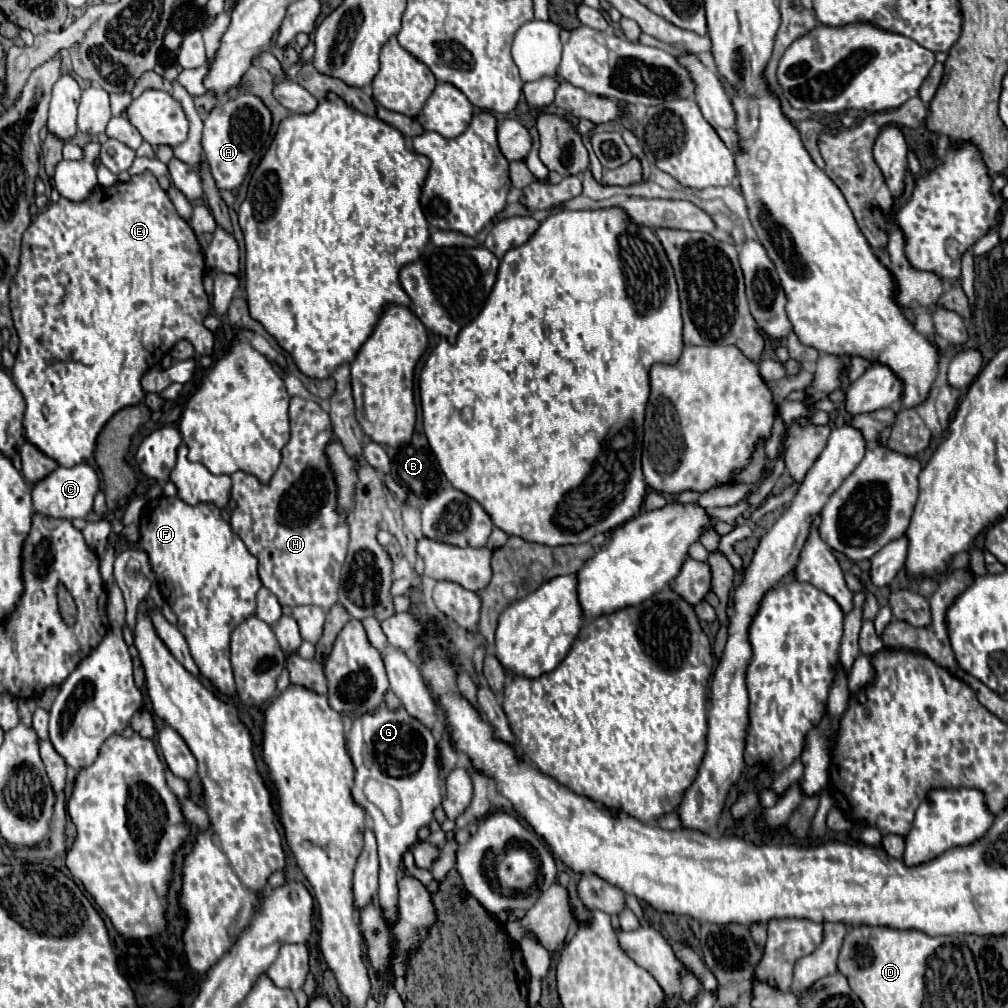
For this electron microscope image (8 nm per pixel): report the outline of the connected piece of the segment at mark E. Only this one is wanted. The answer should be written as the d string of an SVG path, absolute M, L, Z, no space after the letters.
M150 173L136 175L128 183L118 181L112 187L98 185L86 201L72 203L66 199L60 199L58 203L50 203L46 211L40 211L38 215L34 215L32 223L26 229L24 239L22 239L22 255L20 255L18 273L14 275L12 285L10 285L10 309L12 309L14 327L20 337L20 347L18 347L16 361L14 361L10 375L26 401L26 413L24 413L26 441L32 443L38 451L42 451L44 455L48 455L62 467L74 467L78 463L84 463L86 459L92 457L92 453L96 449L96 439L98 439L104 423L120 409L138 405L144 399L144 389L140 385L140 377L144 375L144 371L158 365L162 361L162 357L180 339L188 339L194 345L198 355L212 355L214 335L204 325L204 313L206 315L210 313L210 303L208 303L208 295L204 293L204 287L202 287L202 277L204 277L202 247L198 245L196 235L192 233L192 227L176 213L166 191L158 185L156 177Z

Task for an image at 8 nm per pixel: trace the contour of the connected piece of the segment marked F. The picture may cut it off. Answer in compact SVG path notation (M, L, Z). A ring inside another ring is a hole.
M166 495L156 497L142 509L140 545L148 553L164 601L178 615L178 629L184 635L201 675L216 685L219 694L229 698L235 696L235 681L230 667L230 633L256 611L256 593L262 587L258 579L258 559L250 555L242 539L232 531L230 523L222 519L216 505L200 503L192 507L178 497Z

